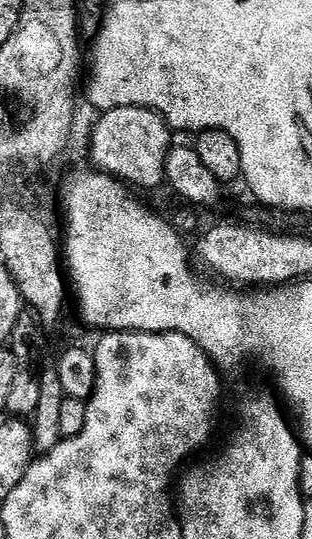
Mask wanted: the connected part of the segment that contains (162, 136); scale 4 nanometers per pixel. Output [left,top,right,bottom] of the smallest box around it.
[90,106,172,189]

